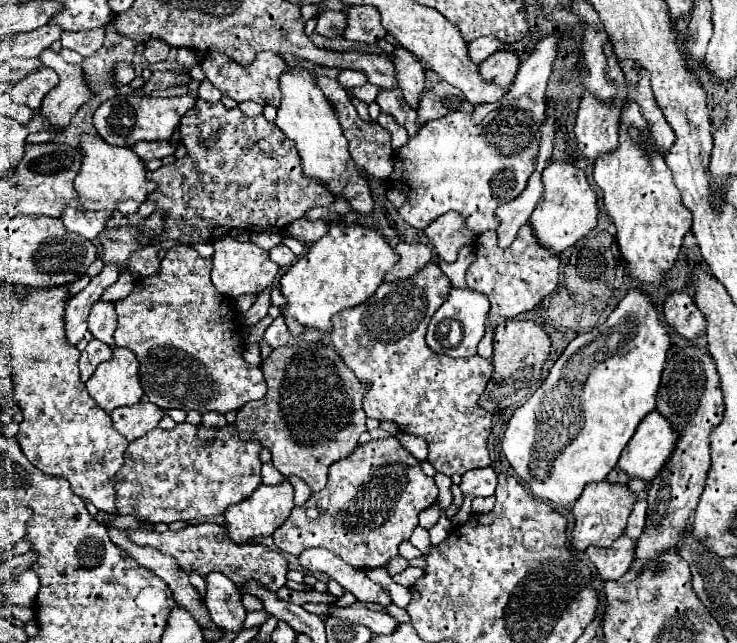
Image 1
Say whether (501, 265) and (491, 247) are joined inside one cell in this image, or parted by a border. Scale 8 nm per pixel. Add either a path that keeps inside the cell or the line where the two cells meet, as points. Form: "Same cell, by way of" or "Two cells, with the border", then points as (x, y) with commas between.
Same cell, by way of (493, 257)

